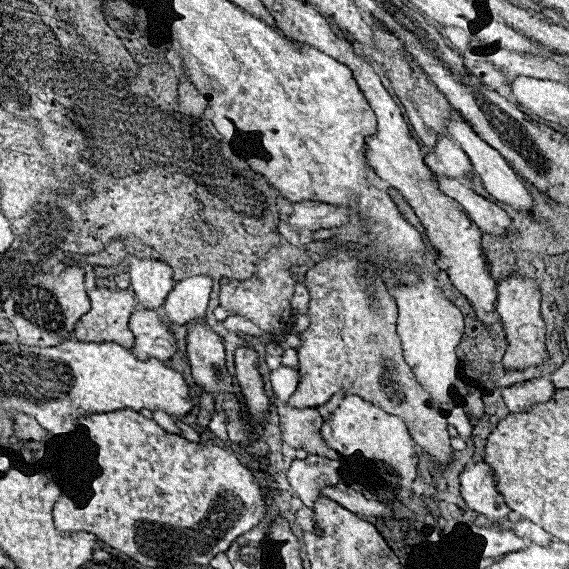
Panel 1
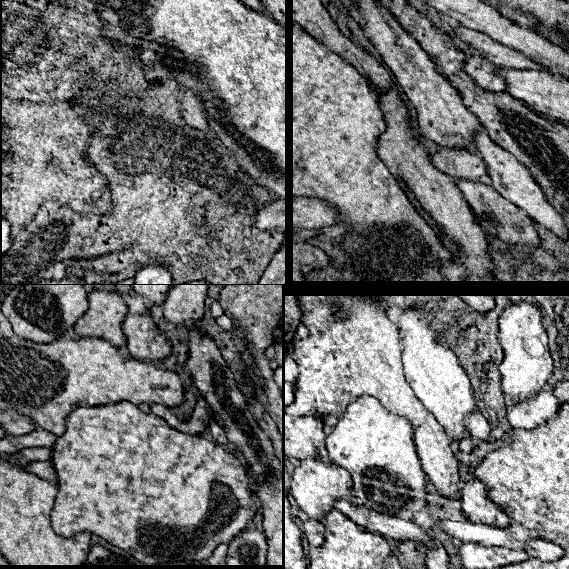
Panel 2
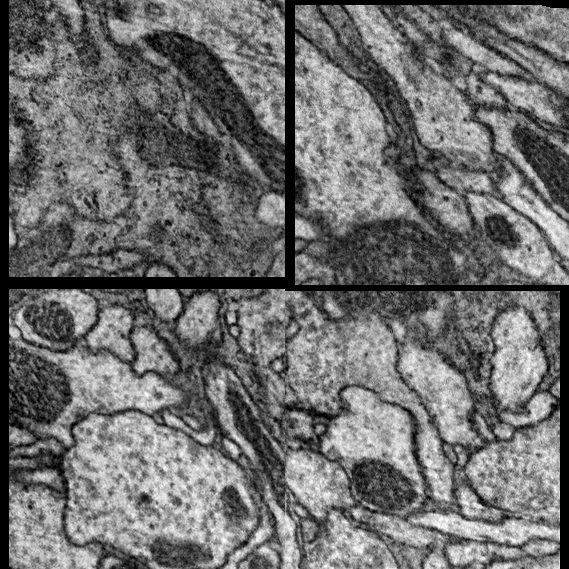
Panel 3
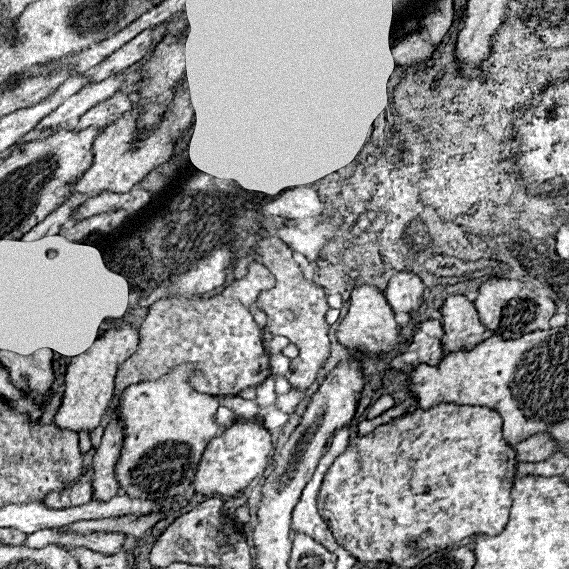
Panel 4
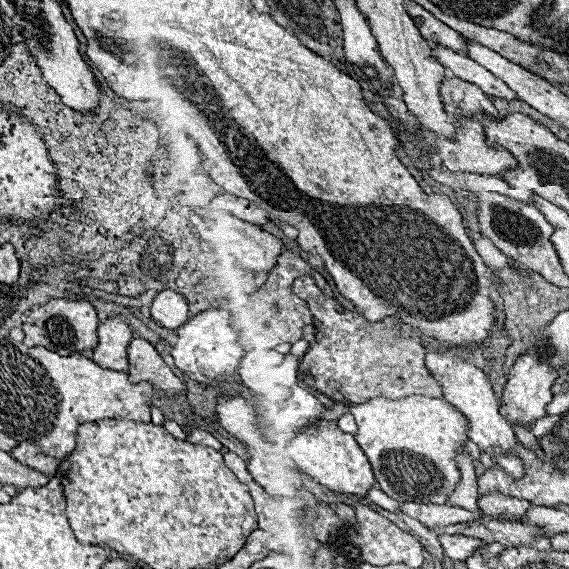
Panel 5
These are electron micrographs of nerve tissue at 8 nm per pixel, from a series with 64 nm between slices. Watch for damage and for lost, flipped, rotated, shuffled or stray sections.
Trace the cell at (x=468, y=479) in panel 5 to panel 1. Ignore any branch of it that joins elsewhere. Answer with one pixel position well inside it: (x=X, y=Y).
(x=352, y=347)

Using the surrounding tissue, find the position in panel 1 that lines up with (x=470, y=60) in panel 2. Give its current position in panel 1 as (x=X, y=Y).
(x=462, y=64)

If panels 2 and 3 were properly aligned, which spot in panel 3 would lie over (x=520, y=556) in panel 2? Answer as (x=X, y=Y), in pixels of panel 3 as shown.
(x=511, y=551)

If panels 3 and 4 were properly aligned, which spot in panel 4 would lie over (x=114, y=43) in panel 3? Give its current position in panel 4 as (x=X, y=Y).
(x=445, y=27)

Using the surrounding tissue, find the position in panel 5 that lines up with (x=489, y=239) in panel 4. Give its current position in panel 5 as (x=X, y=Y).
(x=84, y=255)

